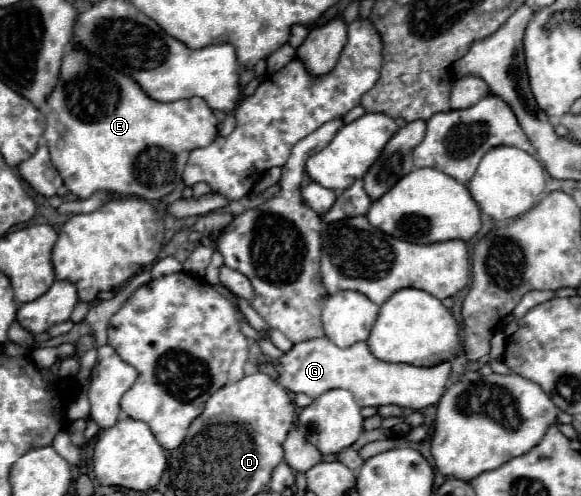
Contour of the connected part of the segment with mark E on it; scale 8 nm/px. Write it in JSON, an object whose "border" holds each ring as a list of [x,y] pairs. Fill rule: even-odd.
{"border":[[[71,50],[65,56],[61,80],[47,98],[43,114],[47,118],[47,130],[43,136],[51,152],[51,162],[69,192],[81,200],[93,196],[95,192],[115,192],[123,196],[159,200],[181,184],[181,172],[187,164],[189,152],[211,144],[217,136],[217,118],[205,100],[187,98],[169,104],[151,100],[145,96],[145,92],[141,92],[141,88],[137,88],[133,80],[121,76],[95,56],[89,56],[81,50]]]}

